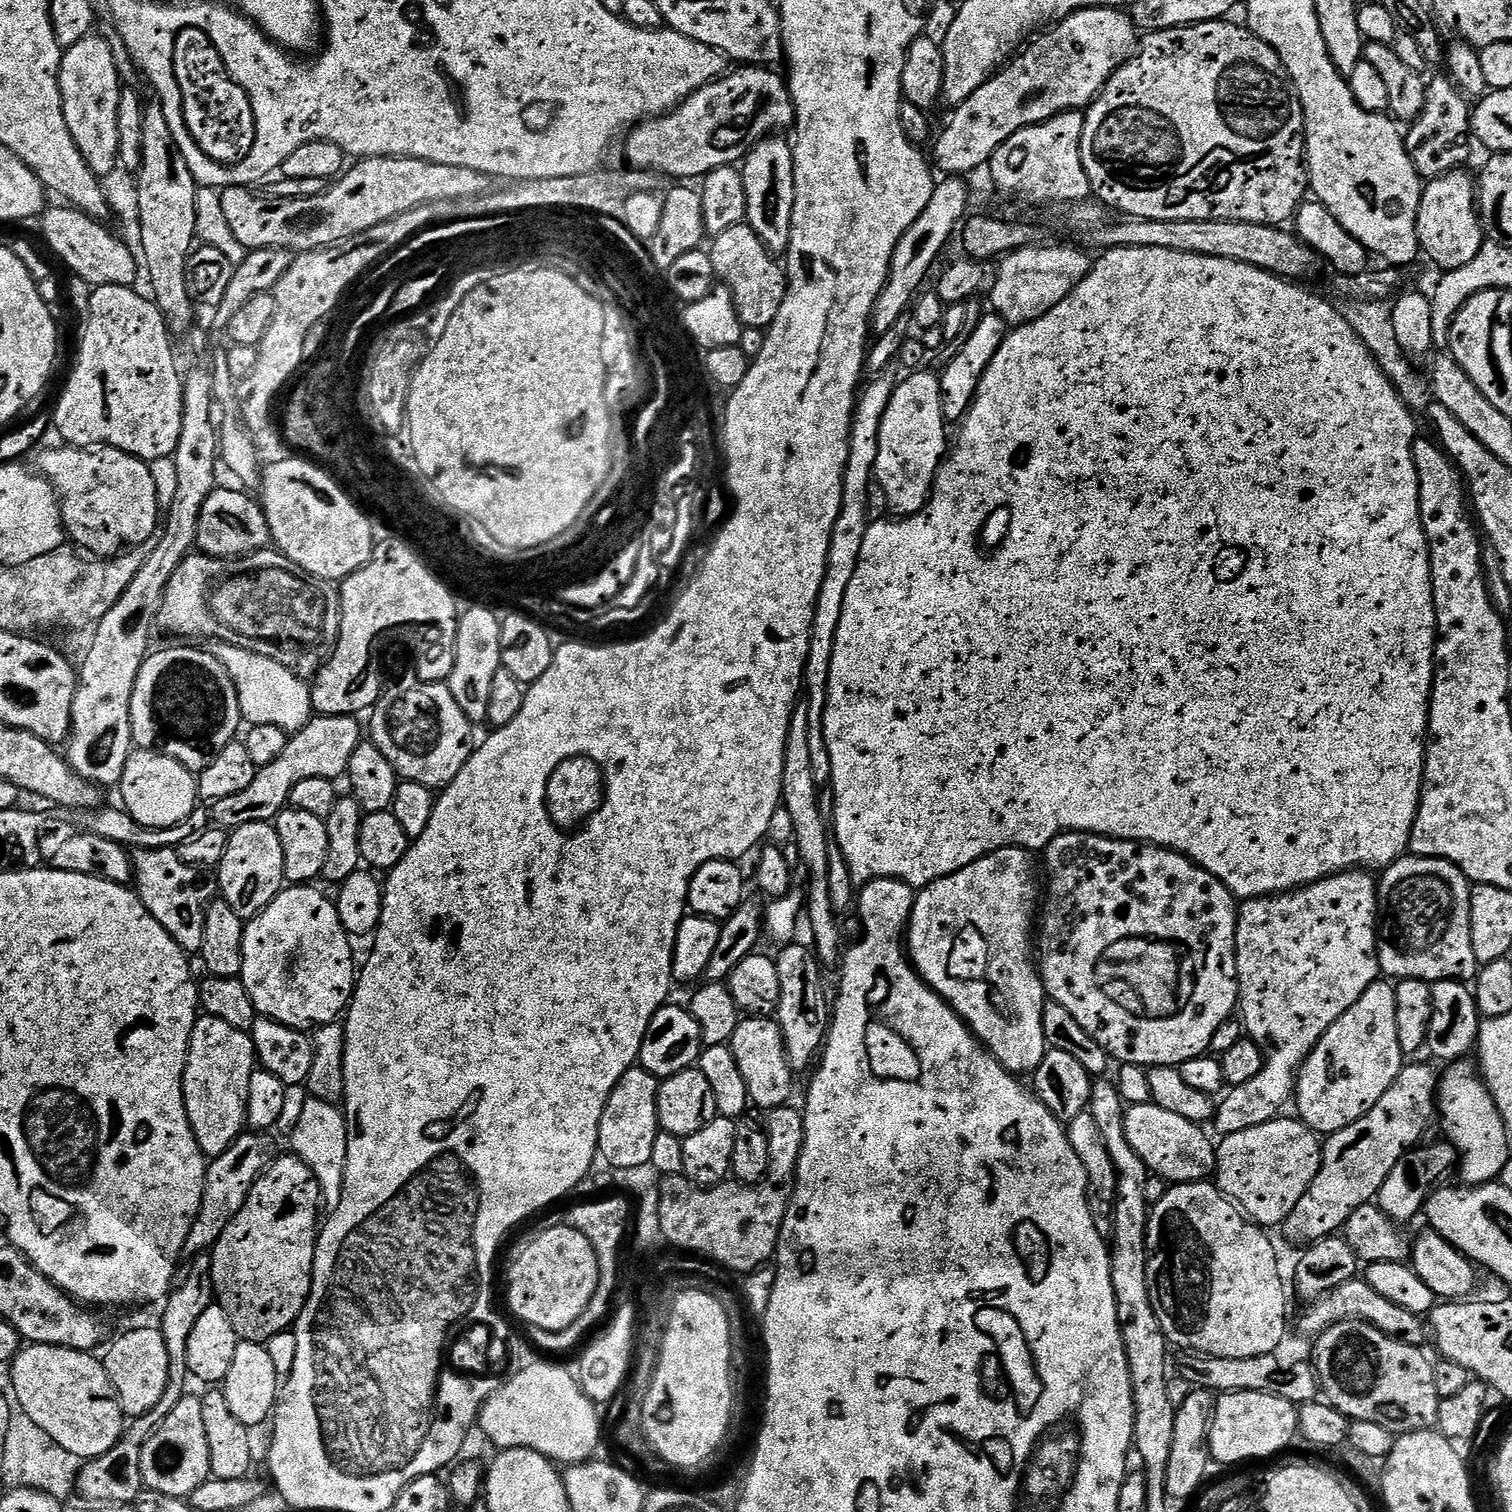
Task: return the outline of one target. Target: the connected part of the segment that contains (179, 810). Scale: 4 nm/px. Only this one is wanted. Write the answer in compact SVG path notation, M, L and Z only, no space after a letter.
M134 750L128 756L124 773L118 785L118 791L124 801L122 807L131 814L134 822L142 822L142 826L151 828L169 828L178 826L198 806L198 793L196 791L197 777L174 758L165 756L163 752L155 750Z

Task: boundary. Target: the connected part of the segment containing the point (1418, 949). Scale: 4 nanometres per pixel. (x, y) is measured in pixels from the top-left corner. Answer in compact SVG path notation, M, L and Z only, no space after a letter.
M1408 854L1383 869L1378 880L1376 930L1381 973L1396 980L1475 981L1478 965L1474 938L1470 938L1472 890L1462 870L1448 860Z

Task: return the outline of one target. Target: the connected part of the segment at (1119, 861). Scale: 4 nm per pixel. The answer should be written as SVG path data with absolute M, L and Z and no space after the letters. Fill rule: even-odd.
M1063 832L1062 835L1056 836L1048 843L1047 848L1042 853L1042 859L1044 859L1045 866L1048 867L1048 892L1046 888L1046 899L1042 904L1042 920L1044 916L1044 925L1041 928L1039 925L1038 928L1038 971L1041 980L1044 982L1045 993L1054 1002L1066 1006L1066 1010L1070 1010L1070 1014L1074 1014L1074 1019L1078 1021L1078 1026L1082 1026L1082 1030L1086 1030L1086 1034L1090 1034L1090 1038L1094 1038L1094 1042L1098 1042L1098 1046L1102 1046L1108 1051L1109 1057L1120 1064L1139 1064L1145 1070L1154 1067L1175 1068L1190 1062L1194 1058L1205 1055L1211 1049L1212 1039L1218 1030L1218 1026L1222 1026L1222 1022L1233 1019L1240 998L1240 983L1236 977L1236 913L1238 911L1238 901L1232 895L1232 891L1222 882L1218 882L1218 878L1214 878L1214 874L1210 874L1205 868L1195 864L1190 857L1183 856L1181 852L1175 852L1157 844L1141 844L1139 840L1115 840L1109 836L1095 836L1092 832ZM1126 932L1128 934L1150 932L1150 934L1160 934L1160 936L1186 938L1188 944L1192 944L1192 948L1200 952L1200 954L1194 956L1196 966L1200 968L1200 970L1196 970L1198 972L1196 974L1198 976L1198 986L1196 986L1196 992L1194 992L1190 1008L1178 1020L1174 1020L1174 1022L1138 1022L1130 1014L1126 1014L1124 1010L1114 1006L1110 1000L1106 1000L1104 994L1096 988L1094 978L1092 978L1092 968L1094 968L1096 956L1110 942L1114 942L1116 938L1124 936Z

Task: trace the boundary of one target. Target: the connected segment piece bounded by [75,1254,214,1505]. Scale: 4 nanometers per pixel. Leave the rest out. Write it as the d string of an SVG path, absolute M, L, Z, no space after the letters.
M201 1254L191 1261L192 1269L184 1281L179 1281L178 1287L167 1297L163 1305L164 1313L160 1316L158 1327L162 1338L166 1338L166 1355L169 1357L169 1371L167 1374L166 1389L158 1403L152 1410L142 1416L135 1417L126 1427L118 1443L106 1454L97 1456L93 1460L85 1461L75 1481L77 1493L90 1501L104 1504L128 1504L135 1500L143 1491L141 1478L141 1450L142 1446L153 1435L158 1425L166 1418L170 1411L178 1406L178 1402L187 1395L190 1373L186 1362L186 1345L190 1342L190 1333L198 1318L214 1302L214 1289L212 1287L212 1258L211 1255Z

